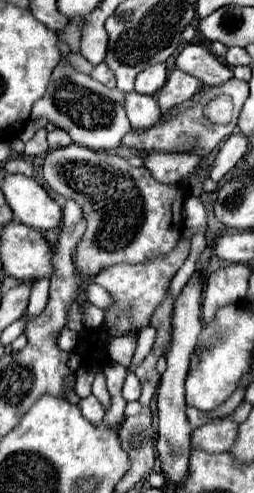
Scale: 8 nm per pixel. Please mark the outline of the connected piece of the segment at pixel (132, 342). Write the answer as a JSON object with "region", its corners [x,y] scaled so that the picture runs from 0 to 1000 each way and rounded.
{"region":[[[500,680],[449,686],[425,698],[429,728],[480,738],[480,742],[512,742],[520,722],[528,722],[528,706],[539,704],[539,682]]]}

